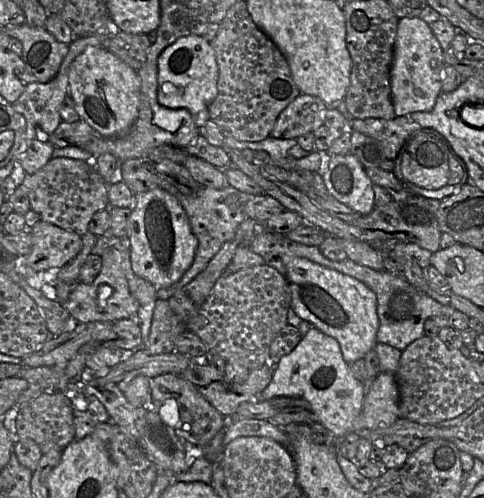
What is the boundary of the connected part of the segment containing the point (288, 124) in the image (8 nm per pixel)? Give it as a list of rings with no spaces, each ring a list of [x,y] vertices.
[[[301,93],[280,113],[271,136],[297,139],[313,132],[323,123],[328,108],[322,99]]]

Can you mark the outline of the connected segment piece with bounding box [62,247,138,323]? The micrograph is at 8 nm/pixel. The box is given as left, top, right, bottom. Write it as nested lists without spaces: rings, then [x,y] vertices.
[[[107,248],[103,254],[102,268],[96,279],[89,284],[76,282],[73,284],[68,300],[63,307],[78,323],[94,321],[116,322],[121,319],[134,318],[138,311],[138,302],[132,295],[126,275],[122,269],[123,257],[116,248]]]

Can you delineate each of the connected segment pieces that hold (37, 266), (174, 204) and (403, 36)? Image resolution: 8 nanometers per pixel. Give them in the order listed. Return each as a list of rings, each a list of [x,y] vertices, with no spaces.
[[[39,220],[29,230],[32,235],[32,250],[20,260],[34,271],[60,269],[82,249],[82,236],[44,220]]]
[[[162,188],[135,194],[127,239],[133,271],[157,289],[170,287],[181,279],[192,265],[198,247],[186,211],[176,197]]]
[[[404,17],[398,21],[394,58],[390,69],[392,103],[396,116],[412,112],[428,112],[442,92],[443,70],[446,66],[443,49],[429,24],[420,17]]]

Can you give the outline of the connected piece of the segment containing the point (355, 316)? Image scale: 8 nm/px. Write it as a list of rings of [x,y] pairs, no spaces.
[[[293,257],[284,266],[291,308],[302,320],[335,338],[345,362],[351,364],[375,348],[379,318],[376,295],[370,288],[356,278],[306,258]]]

